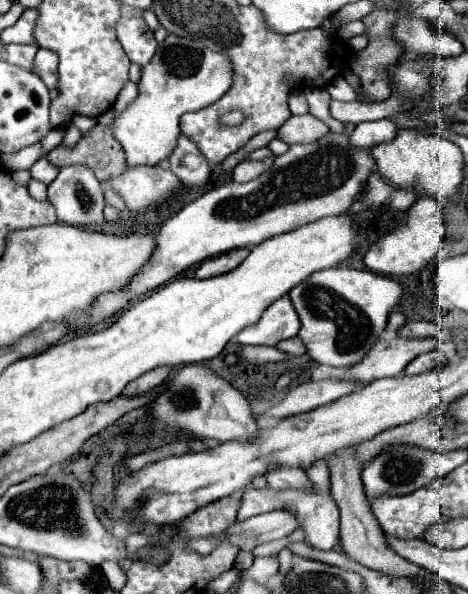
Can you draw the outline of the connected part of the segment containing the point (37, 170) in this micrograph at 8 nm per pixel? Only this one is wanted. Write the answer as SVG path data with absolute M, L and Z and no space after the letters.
M45 157L39 159L39 161L31 167L31 177L33 177L35 181L45 183L45 185L49 185L49 181L53 181L53 179L57 177L57 173L59 173L59 169L53 167Z

